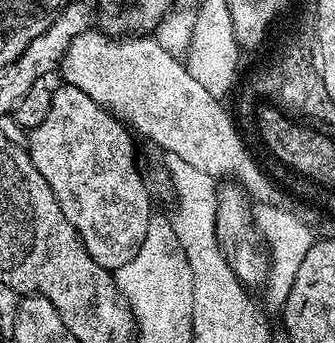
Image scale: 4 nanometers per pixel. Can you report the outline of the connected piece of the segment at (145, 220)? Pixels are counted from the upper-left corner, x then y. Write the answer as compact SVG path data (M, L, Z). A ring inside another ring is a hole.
M60 84L53 90L50 112L42 124L28 130L26 149L34 168L38 168L42 180L50 184L50 192L54 192L54 200L58 200L62 216L70 220L86 252L90 252L92 259L109 272L126 264L126 260L134 260L138 248L142 248L142 240L146 240L146 228L154 217L148 186L136 167L136 150L132 147L131 137L129 127L120 118L90 100L82 88L67 84Z

